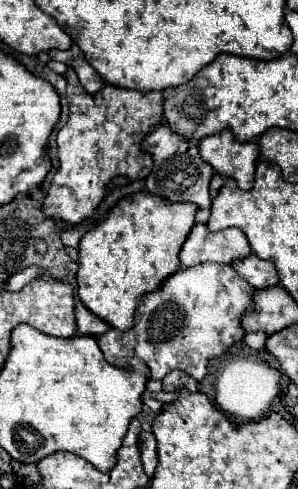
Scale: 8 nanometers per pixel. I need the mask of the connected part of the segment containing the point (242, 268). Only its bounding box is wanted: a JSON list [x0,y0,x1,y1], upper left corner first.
[233,255,279,289]

